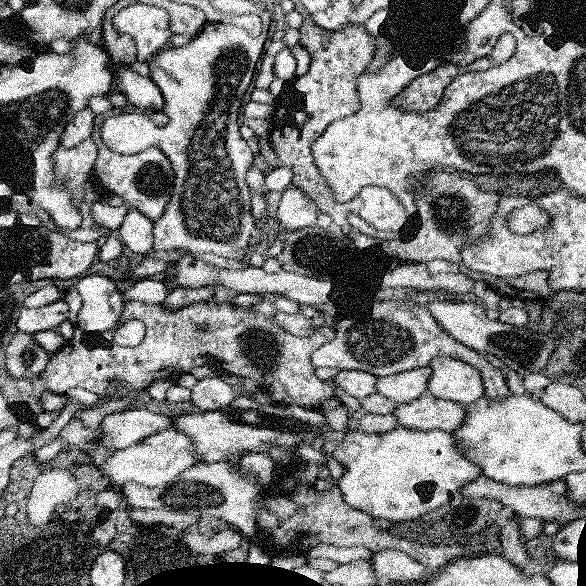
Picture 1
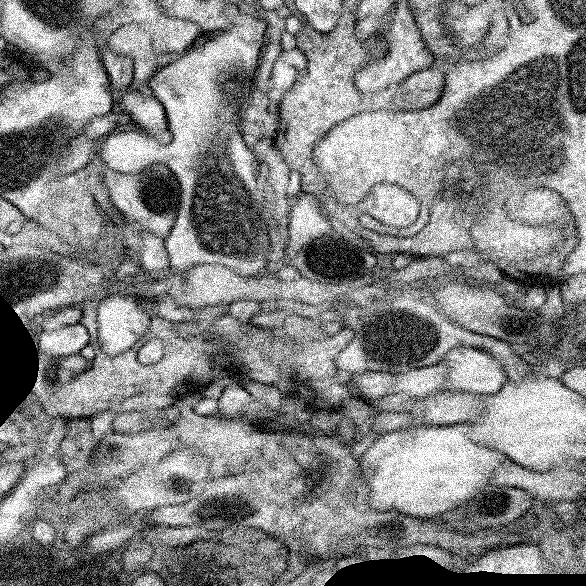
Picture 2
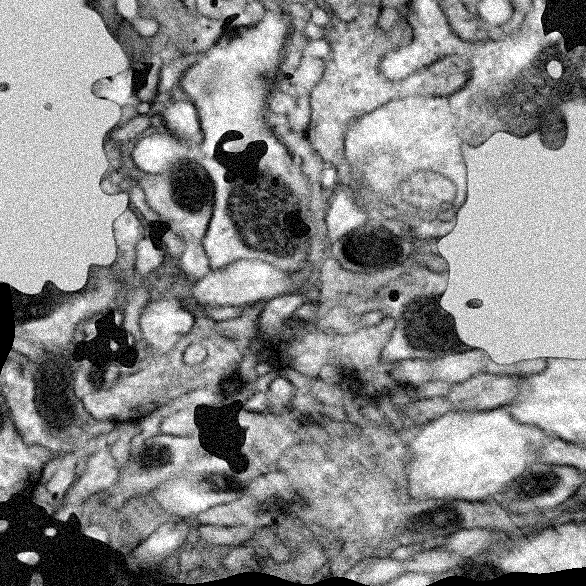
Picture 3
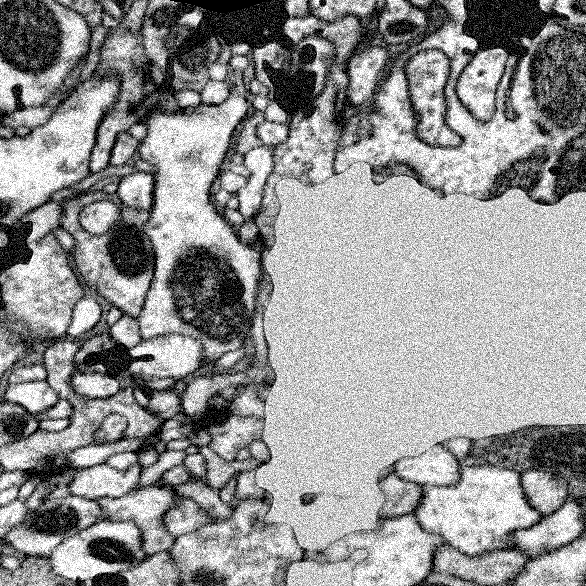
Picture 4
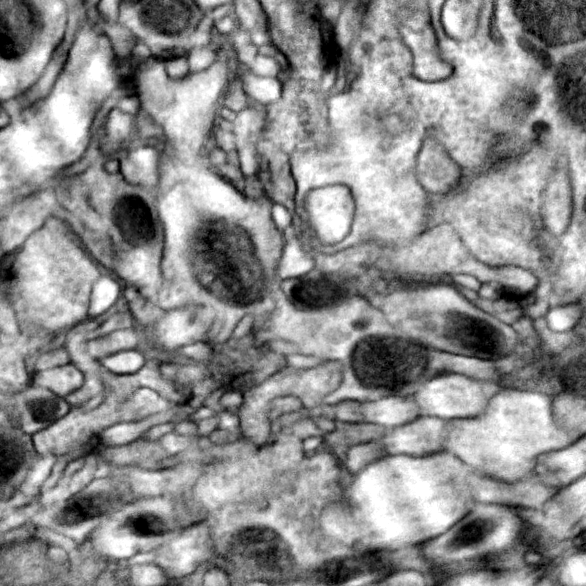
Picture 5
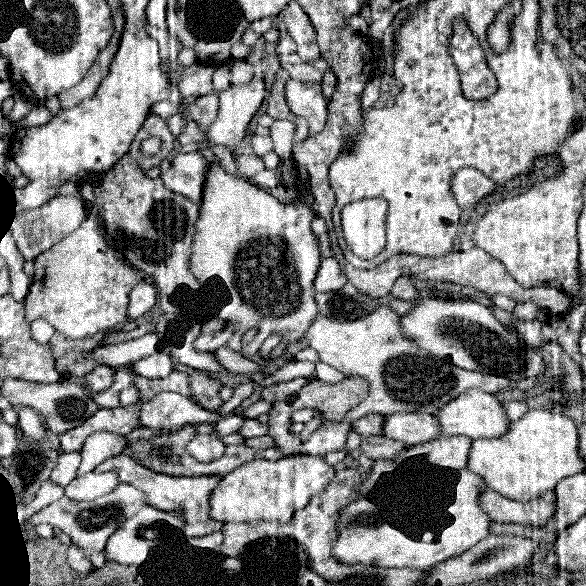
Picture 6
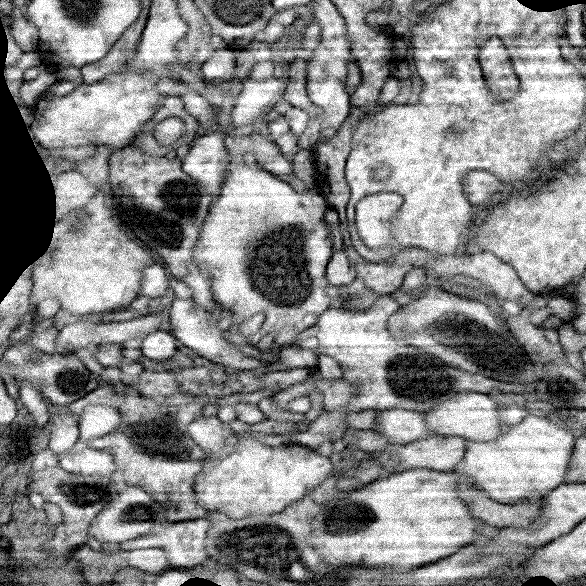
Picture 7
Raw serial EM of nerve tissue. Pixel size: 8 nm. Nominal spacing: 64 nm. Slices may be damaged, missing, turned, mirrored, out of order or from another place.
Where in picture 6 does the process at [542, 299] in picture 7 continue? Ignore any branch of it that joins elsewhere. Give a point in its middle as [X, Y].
[530, 331]

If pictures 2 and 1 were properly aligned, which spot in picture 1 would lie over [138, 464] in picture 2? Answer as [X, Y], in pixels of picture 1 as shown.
[107, 445]

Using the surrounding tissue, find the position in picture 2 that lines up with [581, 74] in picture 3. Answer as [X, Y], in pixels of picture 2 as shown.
[553, 98]

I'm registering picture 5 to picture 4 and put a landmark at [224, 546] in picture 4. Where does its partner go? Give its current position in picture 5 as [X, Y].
[270, 505]

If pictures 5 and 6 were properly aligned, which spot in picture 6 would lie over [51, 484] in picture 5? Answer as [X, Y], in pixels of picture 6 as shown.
[77, 485]

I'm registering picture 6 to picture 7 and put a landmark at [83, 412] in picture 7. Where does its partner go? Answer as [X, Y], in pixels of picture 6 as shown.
[83, 437]

